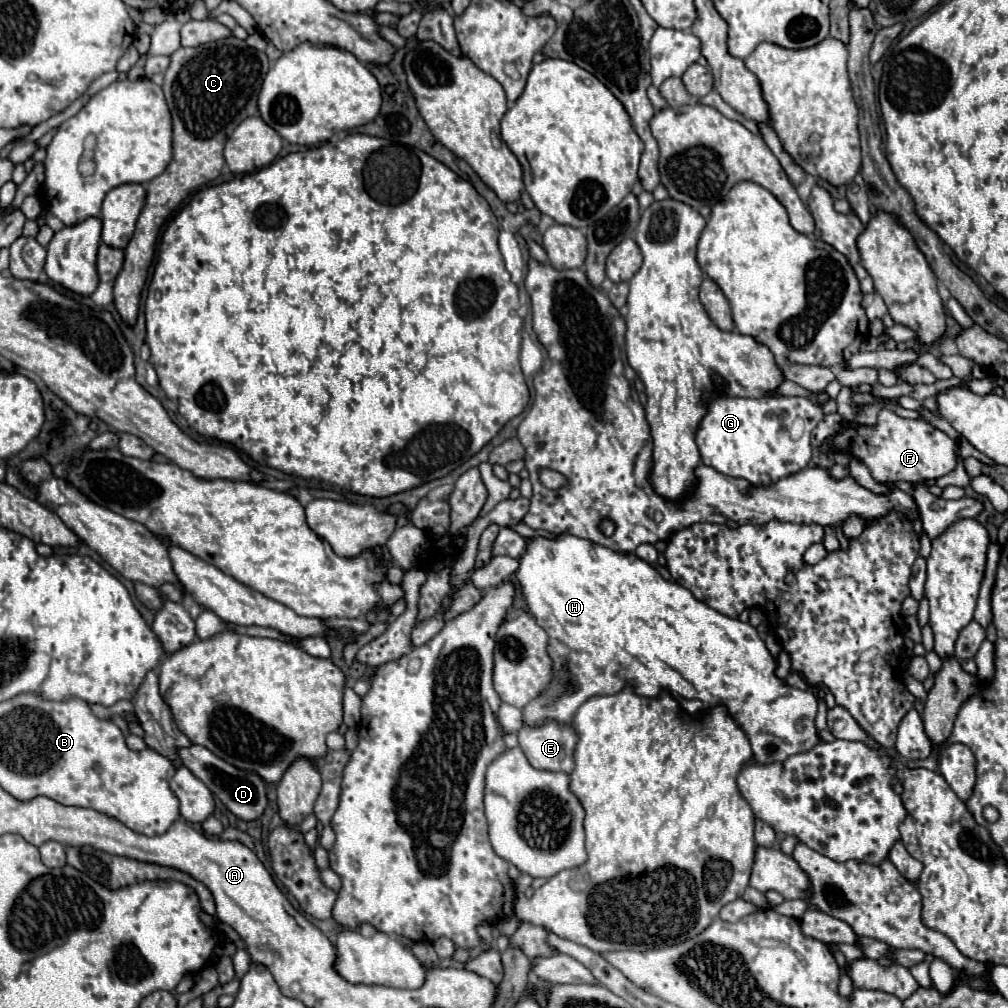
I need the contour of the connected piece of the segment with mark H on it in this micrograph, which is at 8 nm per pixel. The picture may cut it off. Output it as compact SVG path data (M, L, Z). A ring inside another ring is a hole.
M569 534L559 536L557 540L531 538L527 542L527 552L519 560L517 580L531 614L549 636L547 652L553 660L549 686L521 708L525 726L539 726L551 720L559 726L567 726L571 724L575 710L589 698L617 694L631 686L635 694L645 698L659 698L659 690L667 690L677 700L681 712L691 718L701 718L705 710L725 704L729 716L747 734L753 748L753 762L757 764L773 764L773 760L783 762L789 756L809 752L823 742L815 728L815 696L809 690L799 688L793 688L791 692L791 686L777 678L777 662L757 630L695 600L689 590L681 588L677 582L665 580L657 568L645 560L623 556Z

